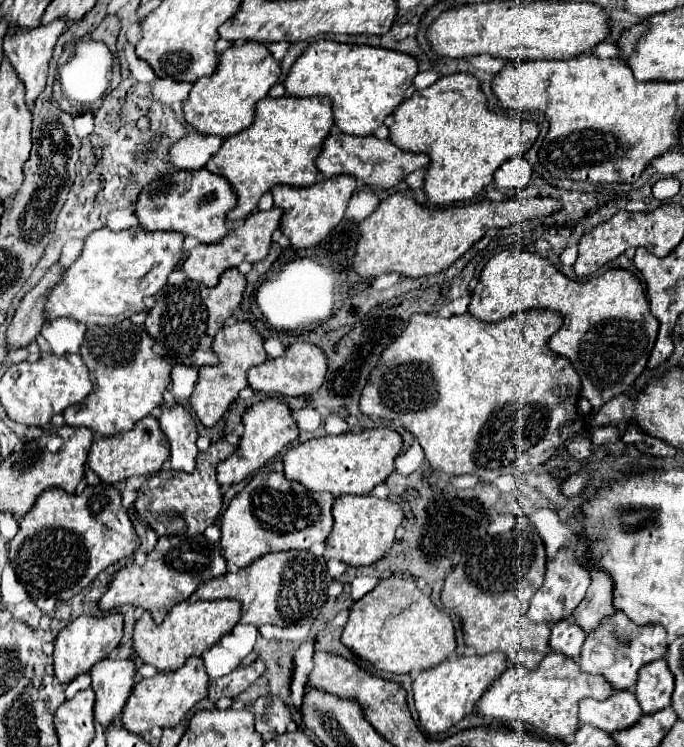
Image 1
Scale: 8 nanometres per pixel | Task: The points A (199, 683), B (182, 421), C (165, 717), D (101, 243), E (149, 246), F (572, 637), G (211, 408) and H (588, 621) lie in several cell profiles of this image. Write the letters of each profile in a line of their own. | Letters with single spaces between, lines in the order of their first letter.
A C
B
D E
F
G
H

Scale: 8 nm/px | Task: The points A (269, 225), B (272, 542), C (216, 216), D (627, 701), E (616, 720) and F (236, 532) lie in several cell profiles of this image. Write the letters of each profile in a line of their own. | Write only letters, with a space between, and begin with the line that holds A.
A
B F
C
D E

